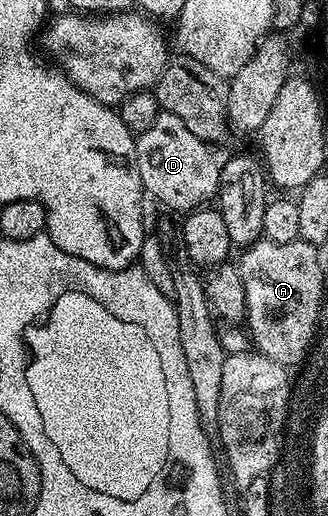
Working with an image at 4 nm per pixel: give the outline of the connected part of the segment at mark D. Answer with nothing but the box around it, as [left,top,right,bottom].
[136,111,221,215]

